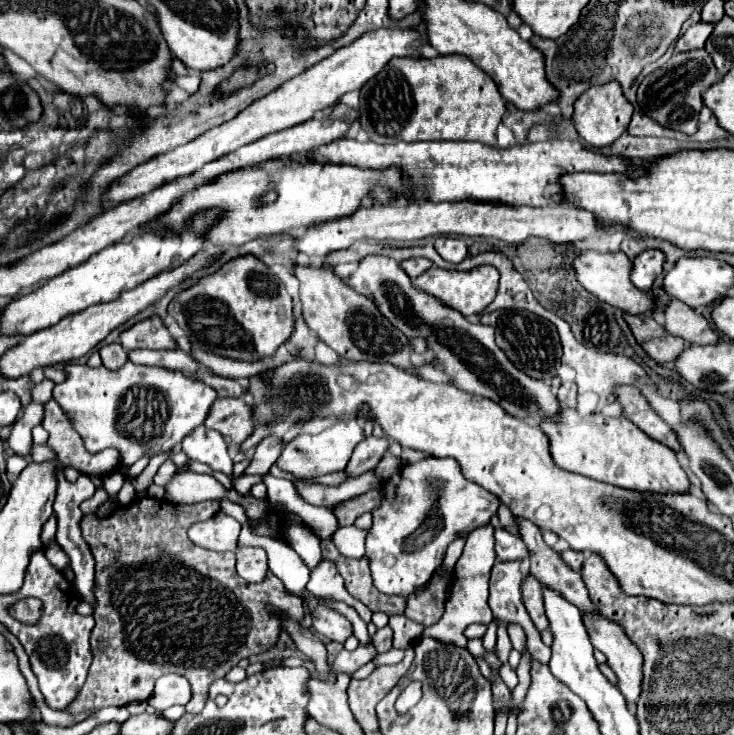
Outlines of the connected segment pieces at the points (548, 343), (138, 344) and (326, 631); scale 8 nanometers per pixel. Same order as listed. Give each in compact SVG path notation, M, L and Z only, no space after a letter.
M494 310L482 314L480 322L496 328L496 344L504 350L504 354L512 360L512 364L520 368L524 374L538 380L550 380L556 376L562 356L562 344L554 324L532 312L520 312L520 310Z
M150 316L142 322L136 322L128 330L120 332L120 344L126 350L136 350L136 348L174 350L176 348L176 340L170 336L160 316Z
M308 600L304 602L312 614L314 630L318 630L320 634L328 636L334 642L344 642L352 634L352 624L346 616L342 616L340 612L328 610L324 606L318 606L318 604L308 604Z

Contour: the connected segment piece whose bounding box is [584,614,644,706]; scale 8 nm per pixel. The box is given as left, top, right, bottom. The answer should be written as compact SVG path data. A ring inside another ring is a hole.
M584 616L586 630L592 638L594 648L602 650L608 658L610 668L618 676L618 690L626 698L626 702L632 706L638 702L642 692L642 654L640 650L628 640L624 630L604 620L604 616Z

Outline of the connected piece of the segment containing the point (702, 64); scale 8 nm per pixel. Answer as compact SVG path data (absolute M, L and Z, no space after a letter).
M704 48L690 52L674 52L672 58L652 74L648 74L638 86L638 106L656 122L684 132L694 134L698 128L698 114L702 108L702 92L718 80L716 66Z

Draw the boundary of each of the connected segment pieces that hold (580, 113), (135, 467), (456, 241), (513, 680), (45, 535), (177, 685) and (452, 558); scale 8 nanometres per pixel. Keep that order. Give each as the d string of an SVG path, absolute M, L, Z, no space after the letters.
M616 80L588 88L574 102L574 126L576 126L578 134L594 148L610 146L616 138L620 138L626 132L626 128L632 120L632 114L634 114L634 108L626 100L626 96Z
M143 456L142 458L137 460L132 466L128 468L125 480L131 481L134 476L139 475L146 468L150 459L151 458L148 456Z
M436 236L434 248L436 248L436 252L438 252L444 260L448 260L448 262L452 262L452 264L458 264L458 262L464 260L466 254L468 254L468 244L466 244L466 240L464 240L464 238L456 238L456 236Z
M509 663L503 664L500 668L500 676L510 690L513 690L518 684L518 676L516 670Z
M52 514L52 516L46 520L44 528L42 528L42 546L48 548L50 544L56 542L54 538L56 538L56 516Z
M166 674L158 678L156 688L150 696L150 706L154 706L156 712L162 712L164 708L170 708L174 704L188 704L190 696L190 684L184 676Z
M458 538L454 544L448 546L448 552L446 552L446 558L444 558L444 564L442 564L446 570L452 570L452 568L454 568L456 560L458 560L460 554L462 554L464 544L466 544L466 538Z

